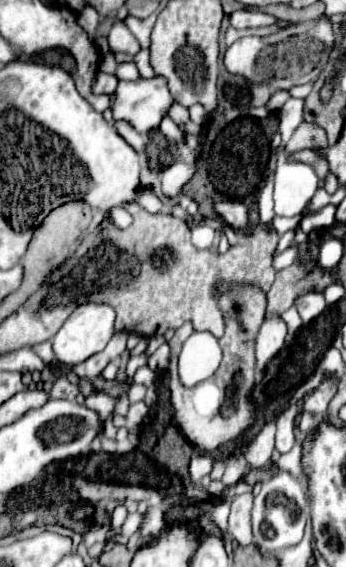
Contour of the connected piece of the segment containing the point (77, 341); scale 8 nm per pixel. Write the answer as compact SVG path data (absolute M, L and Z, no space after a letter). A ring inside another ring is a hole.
M85 303L79 305L69 319L61 325L61 329L55 333L53 337L53 353L55 353L55 361L59 365L65 365L65 369L83 363L85 359L89 359L91 355L99 353L109 339L113 337L115 329L113 329L113 321L115 321L115 311L109 305L97 305L97 303Z

